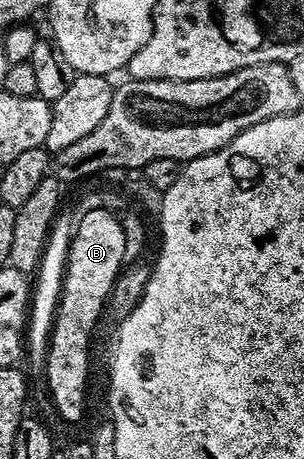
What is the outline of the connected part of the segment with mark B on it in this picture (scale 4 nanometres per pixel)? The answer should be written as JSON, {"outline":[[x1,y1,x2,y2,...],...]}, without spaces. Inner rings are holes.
{"outline":[[106,209,90,211,80,220,70,241,62,293,49,334,44,379,45,385,50,385,49,398,63,423,74,422,82,414,88,389,82,374,89,374,86,371,86,330,90,330,94,314,100,314,106,286,112,286,124,266,124,232,119,219,117,213]]}

